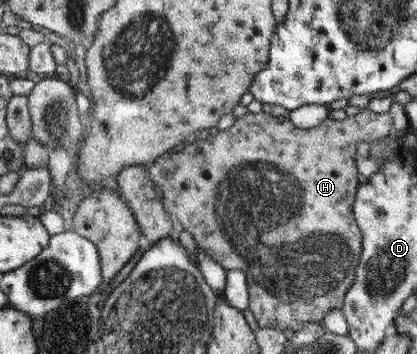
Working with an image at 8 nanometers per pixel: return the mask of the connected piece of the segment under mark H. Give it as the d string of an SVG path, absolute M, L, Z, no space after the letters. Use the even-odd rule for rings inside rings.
M366 108L362 112L348 115L344 120L324 119L314 128L296 128L292 126L286 116L276 117L270 113L245 113L238 117L234 124L225 130L214 130L207 139L187 142L183 151L170 151L162 154L154 162L143 163L150 179L161 187L162 206L169 212L169 216L176 215L183 228L195 236L195 242L204 248L210 256L224 269L240 269L248 276L249 315L258 327L272 326L282 330L302 330L306 322L320 322L326 313L333 308L342 309L347 292L355 280L355 270L358 267L363 250L363 233L359 228L355 216L355 200L357 199L358 171L356 157L358 142L372 142L383 138L392 132L392 116L390 113L375 113Z

